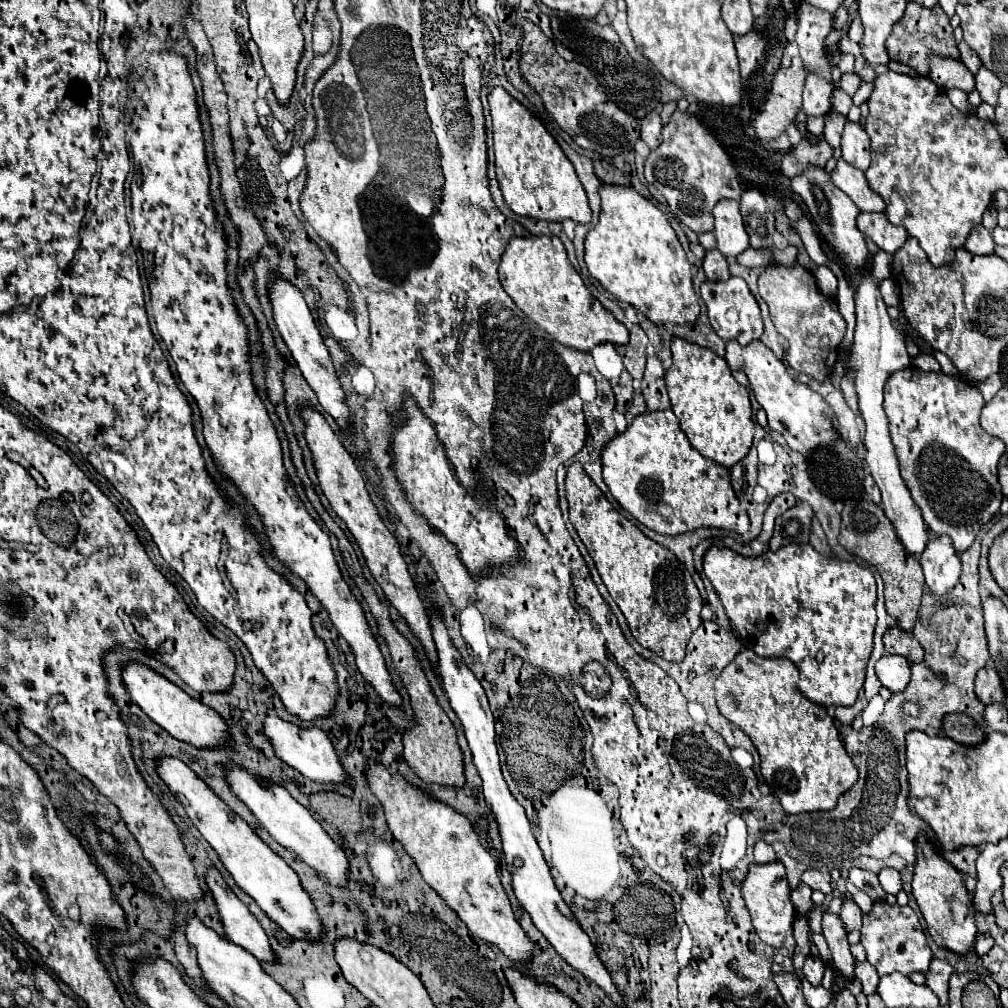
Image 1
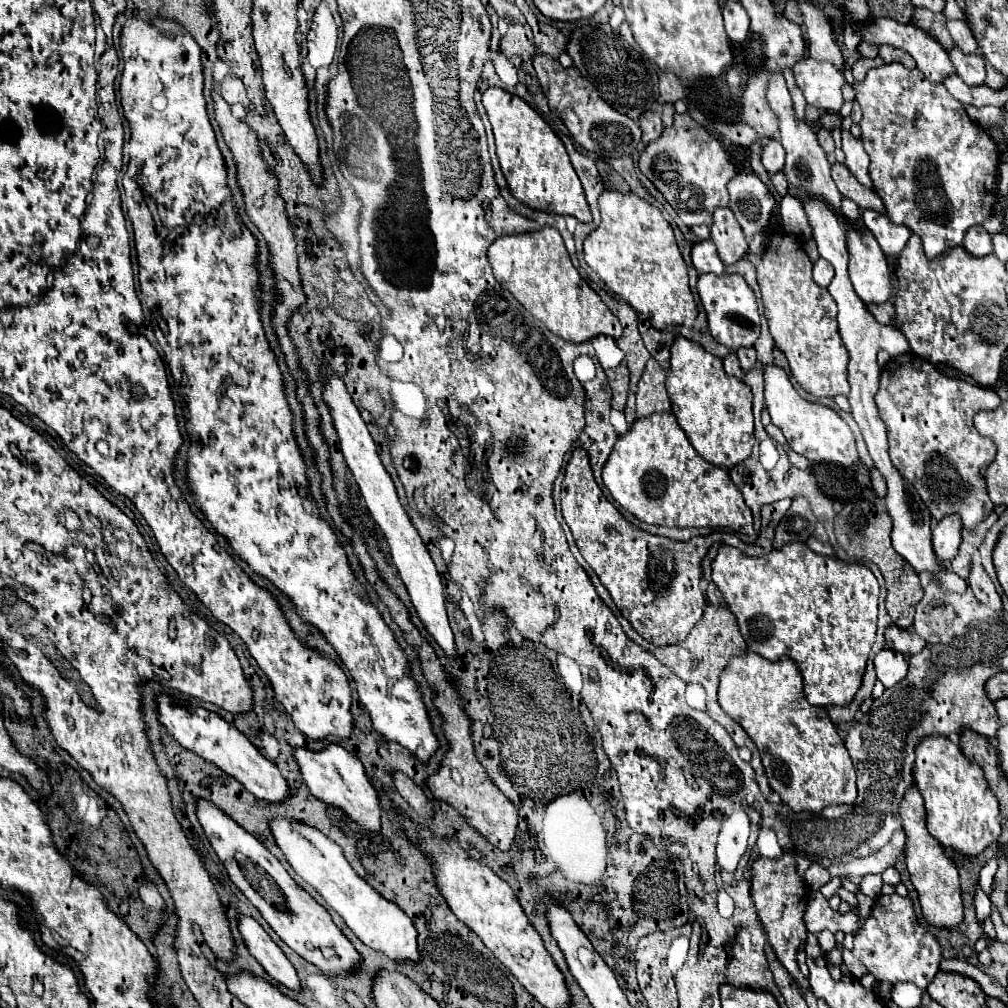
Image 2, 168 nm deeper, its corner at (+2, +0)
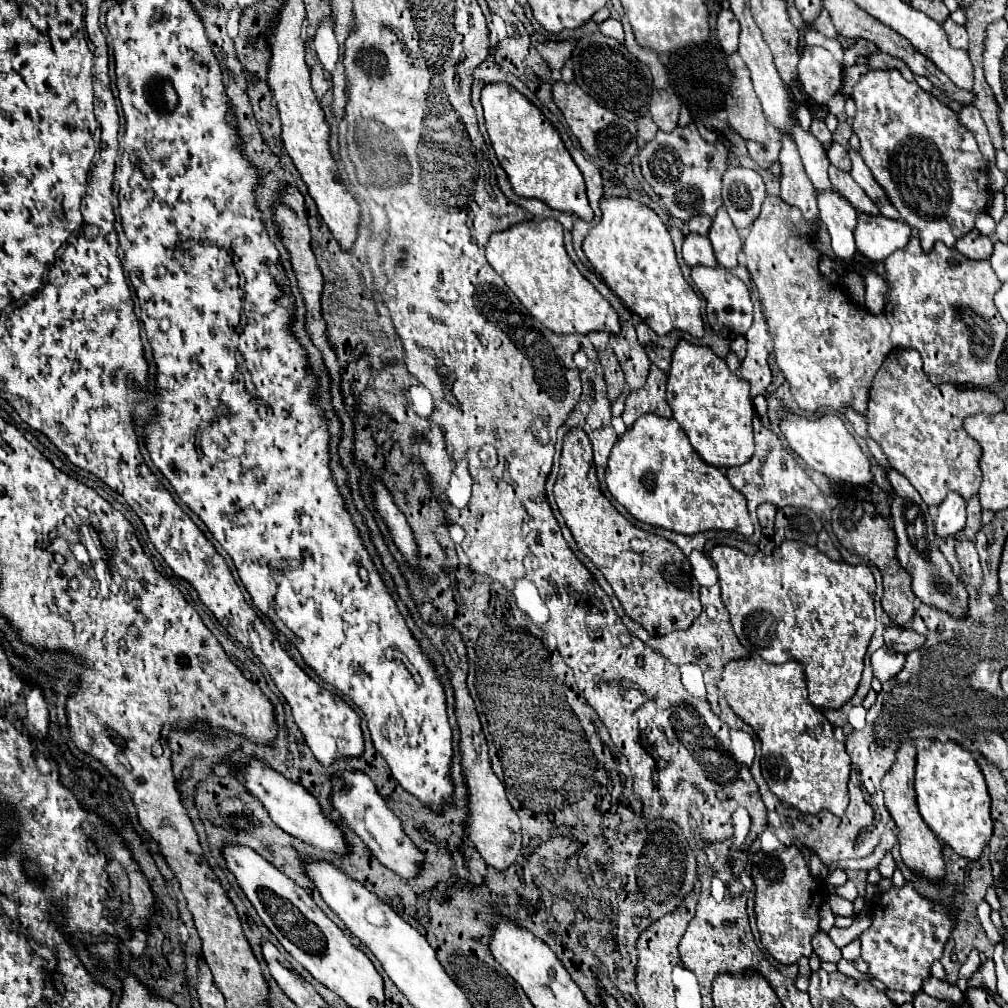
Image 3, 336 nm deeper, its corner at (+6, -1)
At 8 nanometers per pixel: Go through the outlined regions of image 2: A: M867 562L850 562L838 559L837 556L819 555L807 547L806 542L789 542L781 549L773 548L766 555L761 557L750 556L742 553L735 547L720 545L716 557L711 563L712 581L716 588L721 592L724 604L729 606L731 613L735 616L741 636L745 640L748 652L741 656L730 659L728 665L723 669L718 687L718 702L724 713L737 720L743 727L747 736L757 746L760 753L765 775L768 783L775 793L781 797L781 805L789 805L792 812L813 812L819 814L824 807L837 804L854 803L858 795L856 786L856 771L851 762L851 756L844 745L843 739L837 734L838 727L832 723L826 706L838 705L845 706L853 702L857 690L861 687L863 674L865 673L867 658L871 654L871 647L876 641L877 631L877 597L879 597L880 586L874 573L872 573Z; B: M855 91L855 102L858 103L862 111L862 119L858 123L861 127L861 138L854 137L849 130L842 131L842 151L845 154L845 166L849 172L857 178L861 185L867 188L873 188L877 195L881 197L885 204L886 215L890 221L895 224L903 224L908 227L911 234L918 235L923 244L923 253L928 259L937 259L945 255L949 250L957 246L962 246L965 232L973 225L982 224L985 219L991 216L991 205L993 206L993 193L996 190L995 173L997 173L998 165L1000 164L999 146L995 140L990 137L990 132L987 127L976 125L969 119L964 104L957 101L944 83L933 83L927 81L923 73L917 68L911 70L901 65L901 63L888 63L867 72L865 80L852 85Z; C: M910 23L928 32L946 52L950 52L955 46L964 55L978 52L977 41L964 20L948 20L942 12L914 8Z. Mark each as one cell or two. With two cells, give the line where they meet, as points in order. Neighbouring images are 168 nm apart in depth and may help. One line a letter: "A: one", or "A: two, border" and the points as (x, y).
A: two, border (748, 651), (769, 659), (788, 656), (799, 667), (804, 696), (812, 704), (825, 707)
B: two, border (860, 138), (869, 159), (867, 172), (872, 187)
C: two, border (948, 20), (945, 23), (945, 28), (956, 45)

